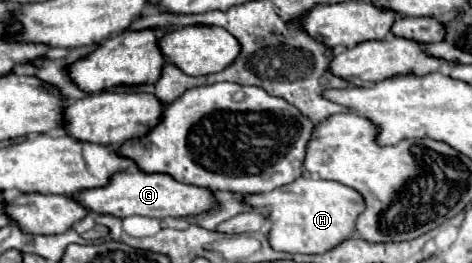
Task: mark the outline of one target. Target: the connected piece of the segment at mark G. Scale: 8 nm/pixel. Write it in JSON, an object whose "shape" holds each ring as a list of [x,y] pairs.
{"shape":[[[127,168],[123,172],[115,172],[109,178],[109,184],[101,188],[89,188],[81,190],[77,194],[71,194],[75,202],[79,202],[83,208],[95,214],[109,214],[117,218],[125,216],[151,216],[151,218],[177,218],[177,216],[195,216],[201,212],[207,212],[215,208],[215,198],[207,188],[197,188],[181,182],[173,182],[167,174],[141,174],[137,168]]]}

